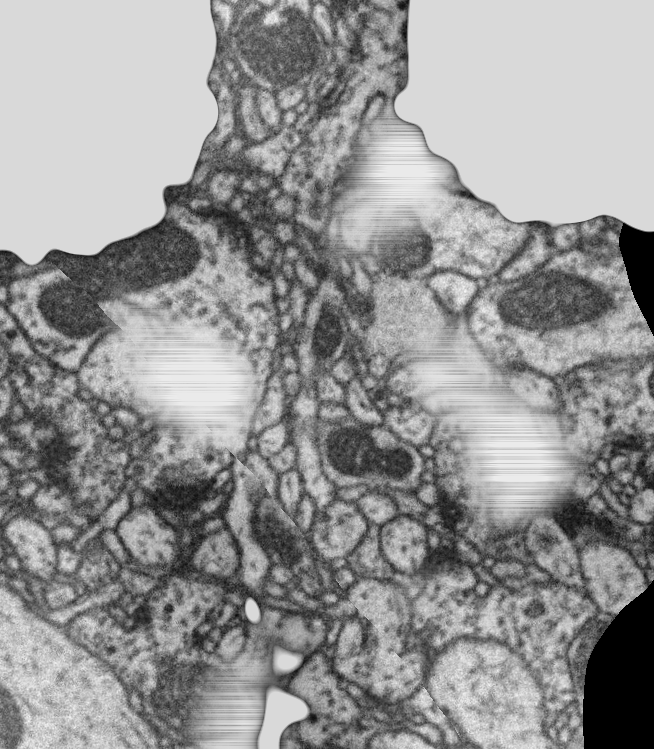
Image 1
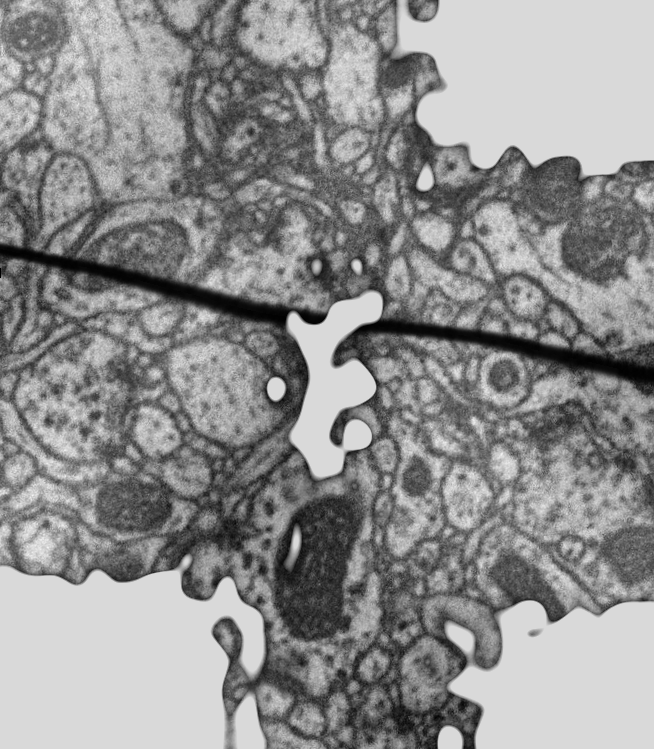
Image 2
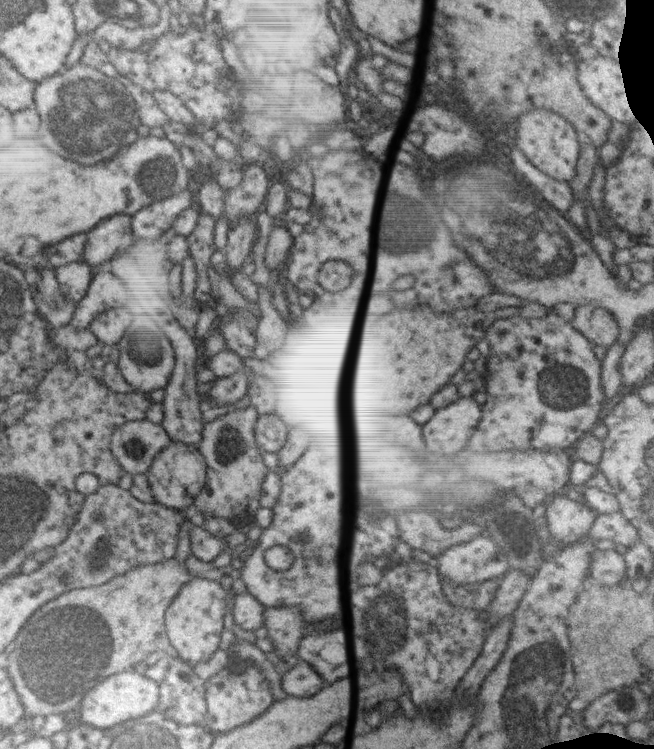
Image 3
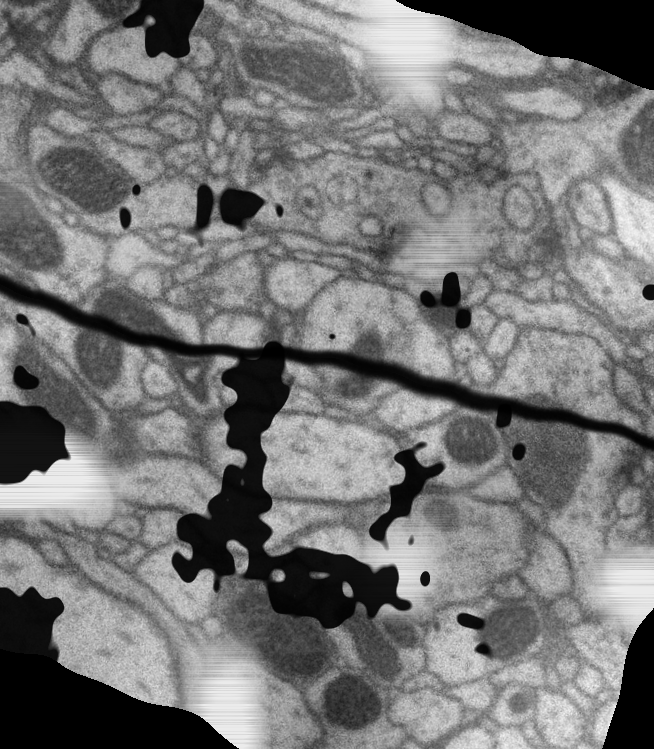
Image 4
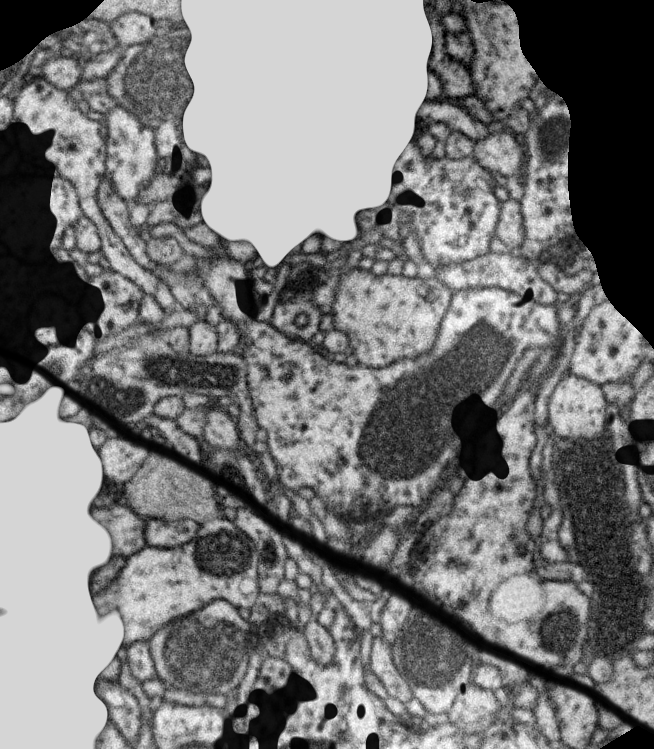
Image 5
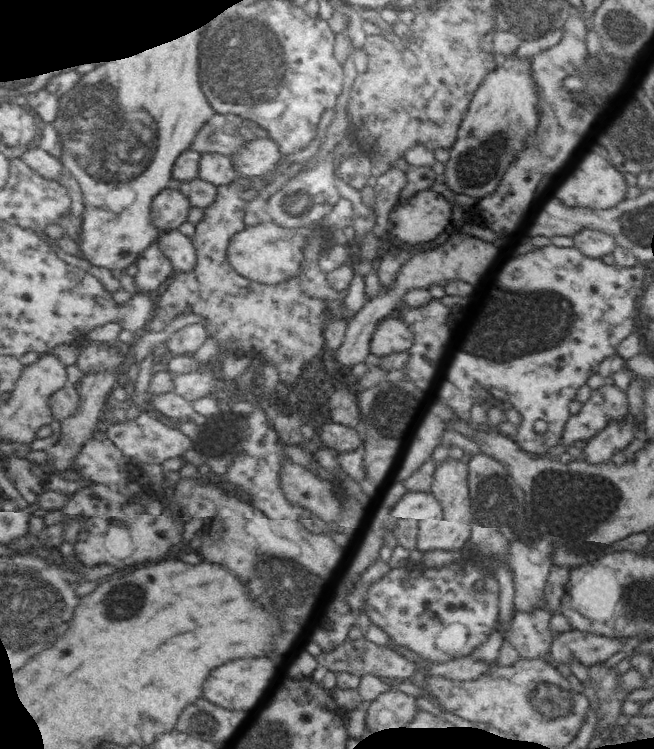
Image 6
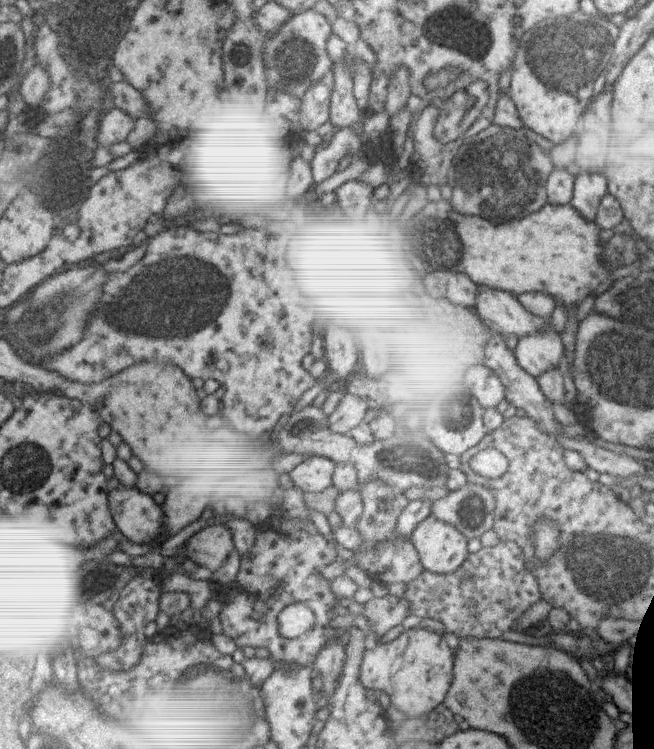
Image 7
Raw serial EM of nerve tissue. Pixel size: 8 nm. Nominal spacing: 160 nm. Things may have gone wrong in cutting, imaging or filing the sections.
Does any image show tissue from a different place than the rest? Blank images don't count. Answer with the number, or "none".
4

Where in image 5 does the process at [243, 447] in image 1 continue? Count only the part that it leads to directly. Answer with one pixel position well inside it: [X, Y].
[364, 441]

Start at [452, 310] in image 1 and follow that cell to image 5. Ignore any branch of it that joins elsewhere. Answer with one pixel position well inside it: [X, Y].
[159, 532]

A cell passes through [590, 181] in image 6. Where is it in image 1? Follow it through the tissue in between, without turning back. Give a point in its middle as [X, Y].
[390, 658]

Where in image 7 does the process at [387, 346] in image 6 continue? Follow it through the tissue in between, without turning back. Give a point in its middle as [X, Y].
[317, 474]

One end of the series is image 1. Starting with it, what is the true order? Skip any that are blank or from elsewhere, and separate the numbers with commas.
1, 5, 7, 3, 2, 6

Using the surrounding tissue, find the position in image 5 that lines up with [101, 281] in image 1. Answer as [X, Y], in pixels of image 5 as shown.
[440, 376]

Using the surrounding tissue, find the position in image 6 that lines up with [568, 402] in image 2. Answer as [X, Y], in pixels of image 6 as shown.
[319, 134]

